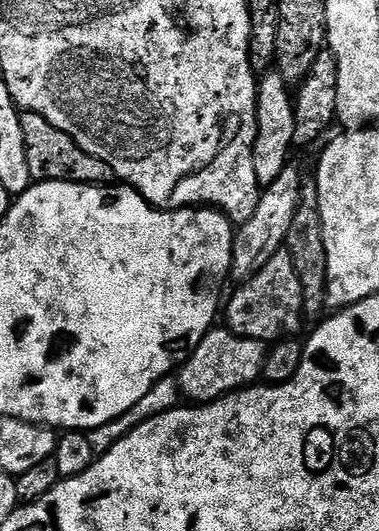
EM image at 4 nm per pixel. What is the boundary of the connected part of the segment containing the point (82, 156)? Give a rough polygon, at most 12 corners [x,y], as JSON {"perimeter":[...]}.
{"perimeter":[[21,112],[33,182],[110,185],[116,172],[42,115]]}

